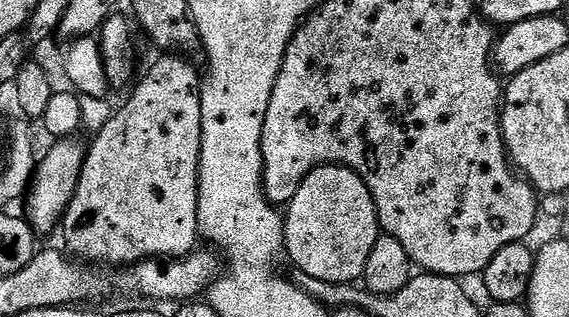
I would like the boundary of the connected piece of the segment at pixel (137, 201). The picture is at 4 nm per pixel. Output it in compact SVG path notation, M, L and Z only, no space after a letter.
M162 55L162 58L147 71L137 78L133 86L134 94L115 108L108 123L102 130L93 134L91 145L86 149L86 161L80 171L80 179L76 187L76 195L72 195L70 206L66 208L66 216L63 217L60 226L60 234L66 240L65 248L79 262L101 263L106 267L127 267L135 265L138 261L151 259L181 259L199 248L200 234L198 231L198 164L200 163L200 147L202 146L202 82L200 69L182 55Z

